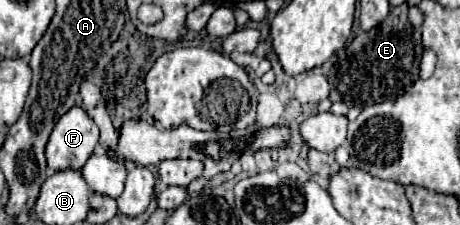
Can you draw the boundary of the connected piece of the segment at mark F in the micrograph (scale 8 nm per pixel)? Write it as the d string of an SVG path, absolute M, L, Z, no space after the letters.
M71 107L53 127L45 155L47 165L55 171L81 169L99 143L99 129L87 111Z

